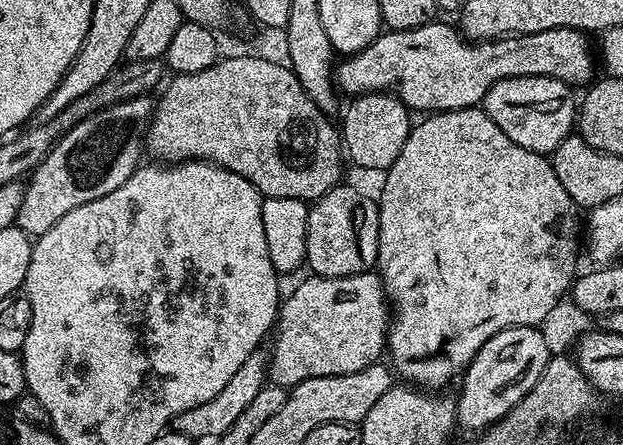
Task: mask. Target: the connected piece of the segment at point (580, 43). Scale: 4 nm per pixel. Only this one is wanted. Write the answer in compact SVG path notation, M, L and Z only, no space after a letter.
M437 19L426 23L422 27L414 27L413 29L394 29L391 31L381 32L379 37L374 39L374 43L370 43L370 47L366 47L360 53L351 54L347 59L335 66L334 81L341 90L344 89L348 95L359 95L362 93L391 93L397 97L403 105L408 106L409 110L416 111L421 109L421 114L431 115L433 113L445 113L447 109L470 109L479 106L483 102L484 96L490 91L490 87L494 87L494 83L498 83L502 79L514 79L515 77L553 77L559 81L564 81L569 87L577 87L576 85L587 86L593 80L596 65L598 69L598 61L594 56L594 49L588 46L588 41L583 32L579 29L567 29L566 27L558 27L557 29L547 29L546 31L534 31L533 33L514 33L506 37L493 37L490 41L473 41L464 36L463 32L455 24L443 25L443 20Z

